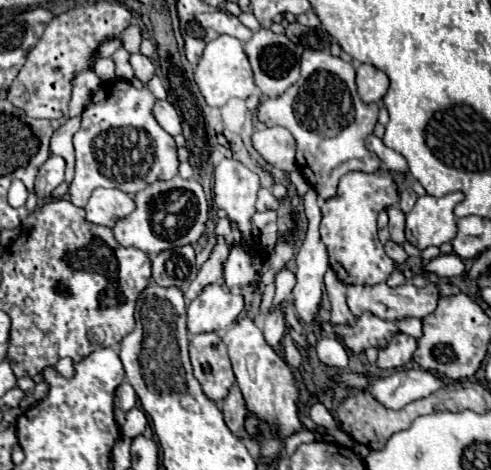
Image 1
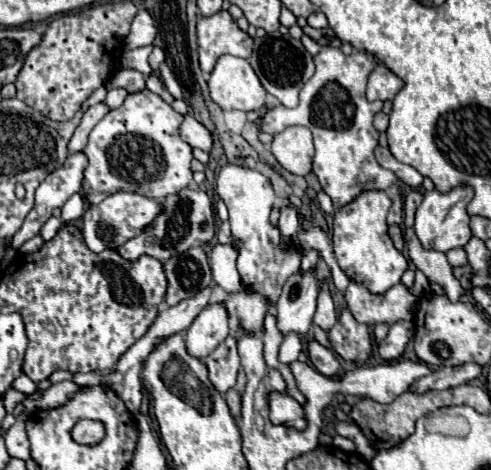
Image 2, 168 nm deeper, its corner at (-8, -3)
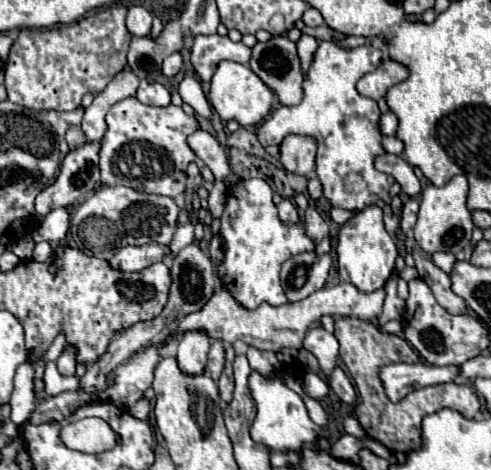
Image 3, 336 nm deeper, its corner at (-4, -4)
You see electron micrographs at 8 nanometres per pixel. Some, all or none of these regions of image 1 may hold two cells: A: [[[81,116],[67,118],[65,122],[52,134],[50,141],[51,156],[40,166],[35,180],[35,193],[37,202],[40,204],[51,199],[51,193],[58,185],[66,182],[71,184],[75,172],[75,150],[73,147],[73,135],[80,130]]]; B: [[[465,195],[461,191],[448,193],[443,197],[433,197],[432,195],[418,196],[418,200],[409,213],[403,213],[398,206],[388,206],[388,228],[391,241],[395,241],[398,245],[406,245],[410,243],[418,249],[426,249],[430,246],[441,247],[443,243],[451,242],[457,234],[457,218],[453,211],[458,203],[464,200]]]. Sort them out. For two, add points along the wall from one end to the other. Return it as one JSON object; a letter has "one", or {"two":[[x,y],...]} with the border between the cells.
{"A":{"two":[[51,155],[59,155],[65,161],[65,181]]},"B":{"two":[[405,214],[404,236],[406,242]]}}

